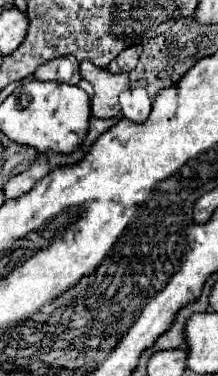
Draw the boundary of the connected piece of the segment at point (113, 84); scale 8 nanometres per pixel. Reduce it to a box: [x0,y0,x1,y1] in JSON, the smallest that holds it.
[80,61,130,119]

